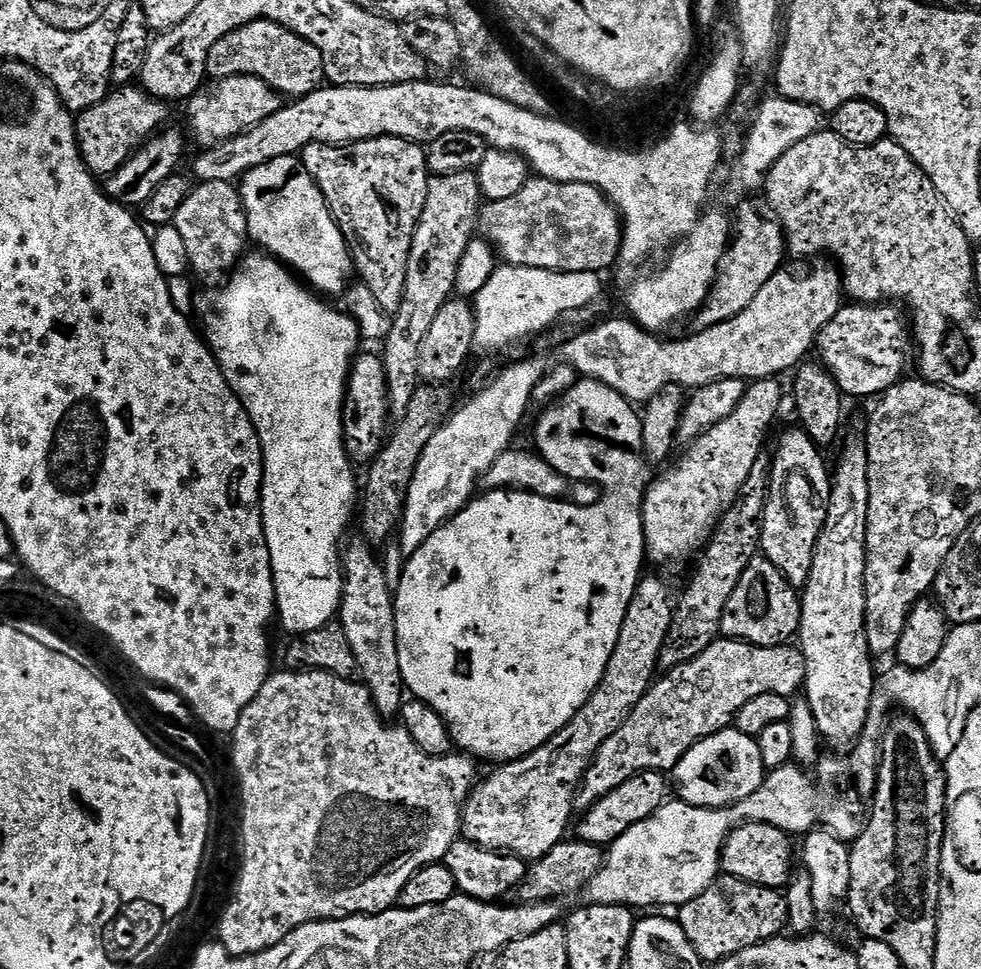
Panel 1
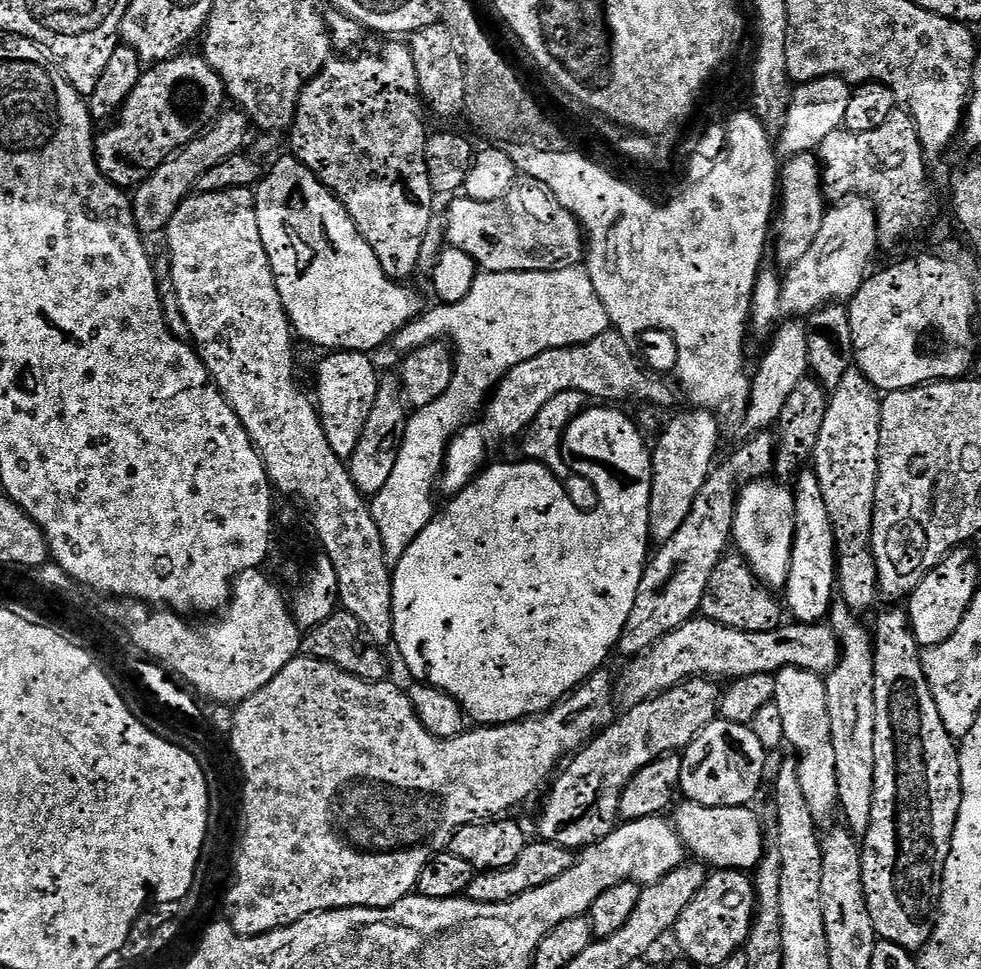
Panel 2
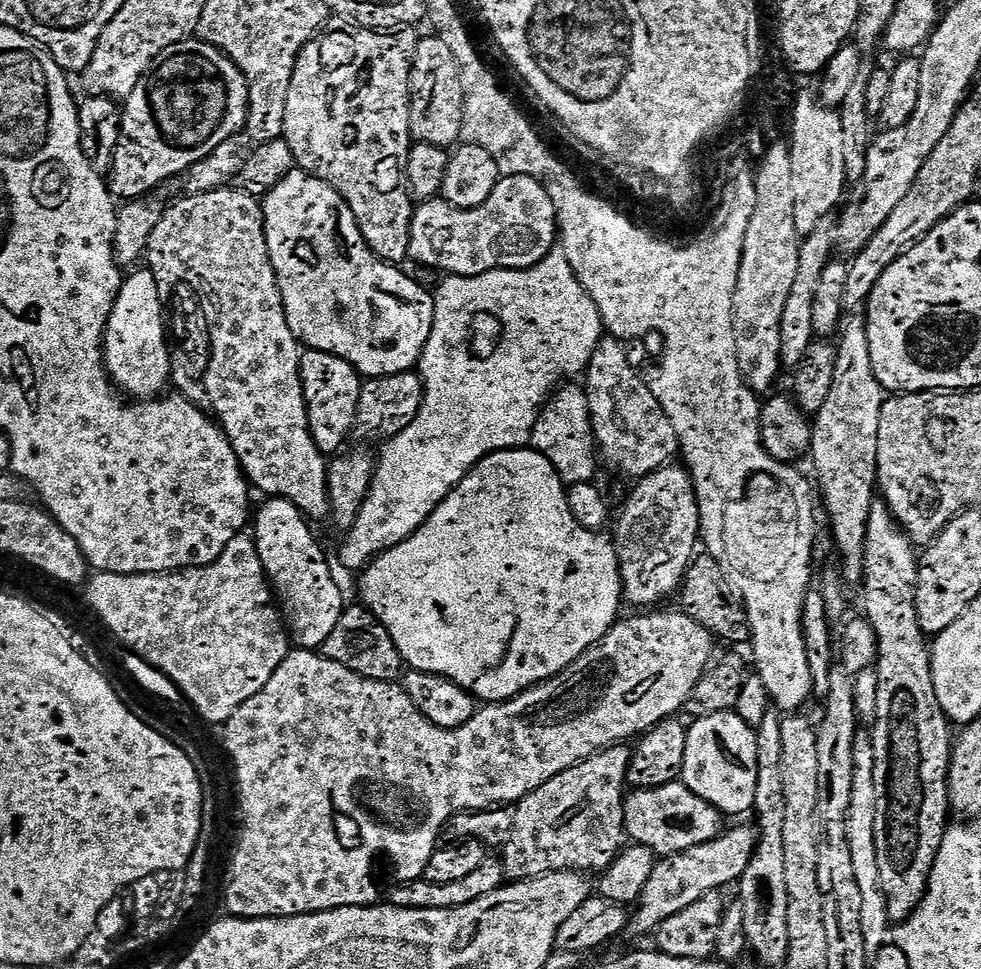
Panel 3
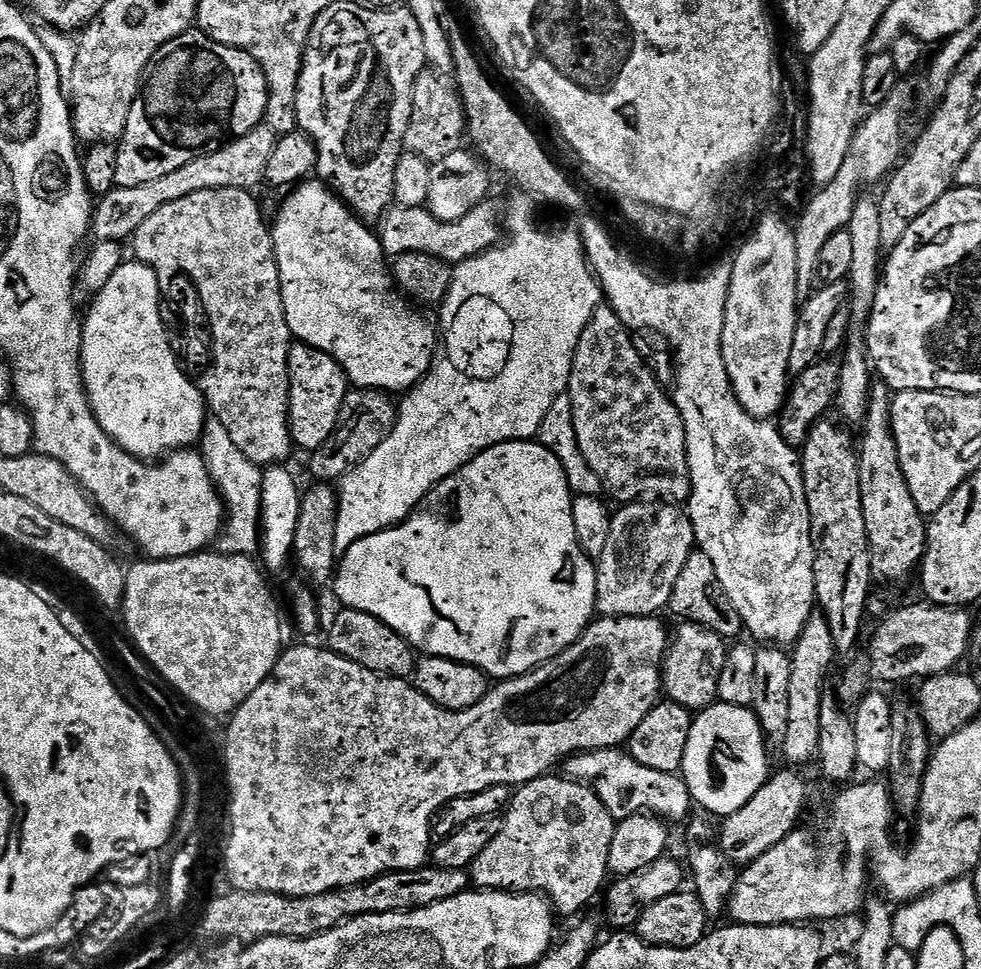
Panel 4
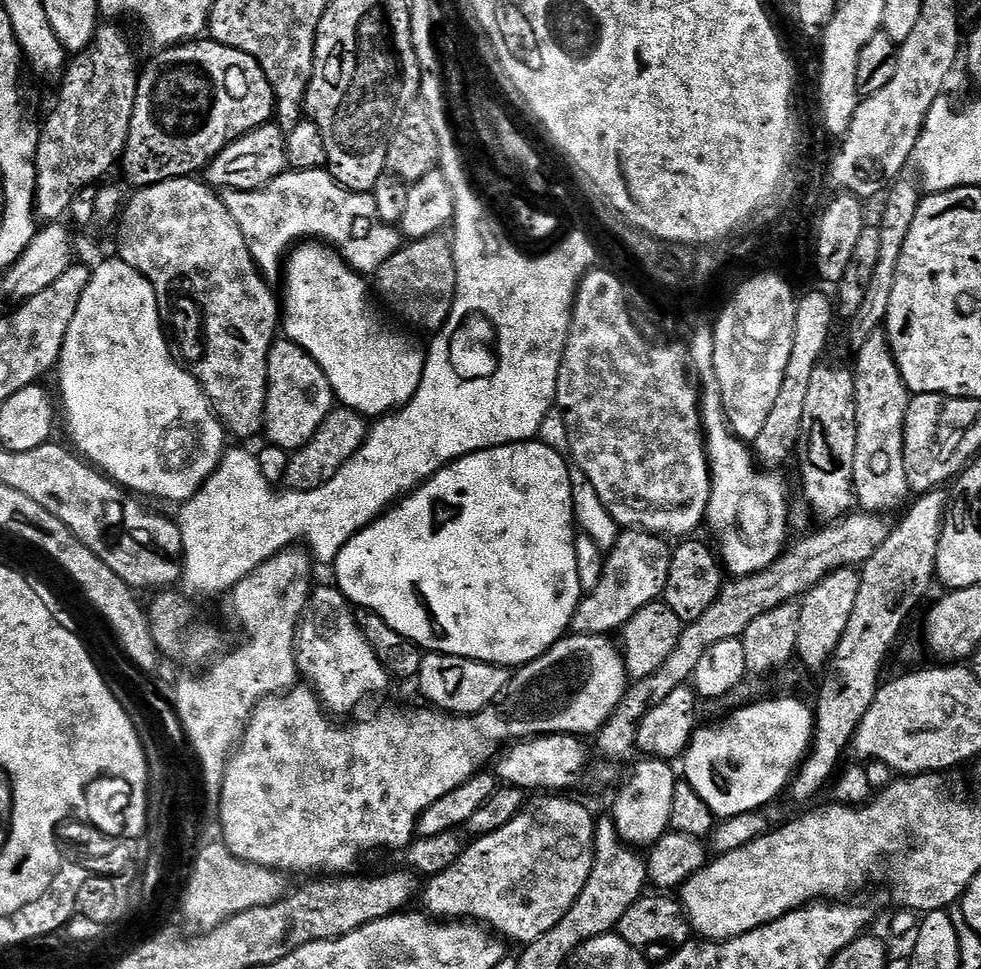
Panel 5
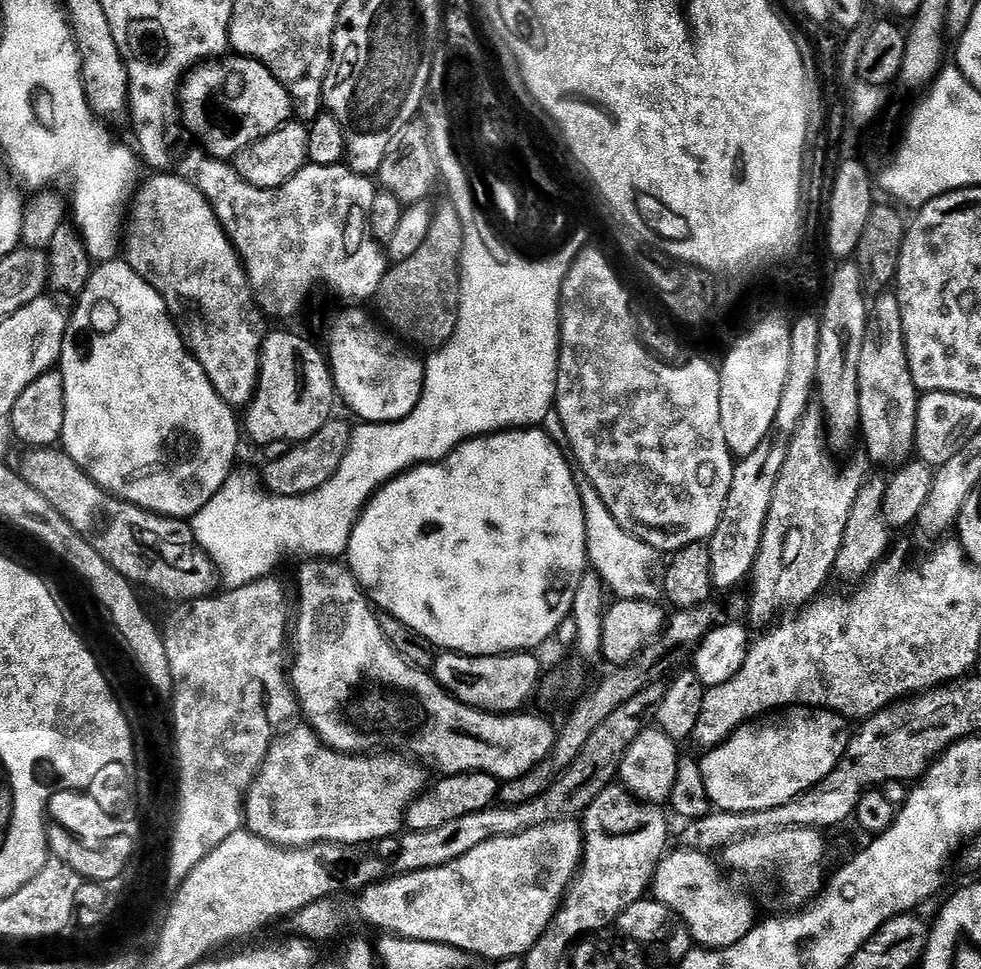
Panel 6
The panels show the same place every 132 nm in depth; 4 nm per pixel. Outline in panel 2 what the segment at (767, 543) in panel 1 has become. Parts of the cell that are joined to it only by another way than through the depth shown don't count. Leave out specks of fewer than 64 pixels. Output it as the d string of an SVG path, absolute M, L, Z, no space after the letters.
M806 470L806 473L799 478L796 490L797 510L794 517L798 527L792 540L788 576L782 587L782 594L784 594L782 600L787 611L788 608L792 611L793 621L814 624L825 617L832 590L834 594L834 589L837 587L837 557L834 555L833 528L813 471Z

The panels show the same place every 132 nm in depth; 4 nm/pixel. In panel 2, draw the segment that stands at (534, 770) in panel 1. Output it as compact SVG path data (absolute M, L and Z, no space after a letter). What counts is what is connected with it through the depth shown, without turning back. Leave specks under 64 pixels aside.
M761 430L755 433L749 444L742 445L725 464L717 463L711 469L677 532L669 540L663 541L658 547L660 549L657 552L655 549L644 565L634 604L618 643L618 652L624 658L647 652L663 636L700 612L710 574L725 555L724 547L729 547L730 544L732 515L736 512L736 497L745 479L743 476L755 468L760 471L757 473L767 473L764 471L772 460L772 451L775 453L777 448L773 433Z

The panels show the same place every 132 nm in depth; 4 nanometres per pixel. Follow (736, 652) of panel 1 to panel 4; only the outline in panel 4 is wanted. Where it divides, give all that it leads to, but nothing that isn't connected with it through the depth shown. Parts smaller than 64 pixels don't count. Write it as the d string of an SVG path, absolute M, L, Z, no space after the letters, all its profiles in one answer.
M556 775L540 776L515 789L512 802L503 817L502 830L498 838L494 838L494 842L490 842L490 846L486 846L482 854L478 854L470 869L470 880L480 890L543 894L551 899L555 911L563 917L562 915L572 916L575 912L582 911L599 894L600 887L601 892L605 887L604 879L609 879L610 876L610 844L614 842L614 830L618 822L610 814L610 810L606 810L591 786Z

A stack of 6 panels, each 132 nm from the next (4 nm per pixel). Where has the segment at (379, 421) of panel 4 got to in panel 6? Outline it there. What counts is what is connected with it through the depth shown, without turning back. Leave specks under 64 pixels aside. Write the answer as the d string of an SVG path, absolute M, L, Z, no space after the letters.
M333 418L326 421L322 430L318 430L309 440L299 441L290 454L277 460L269 460L263 466L262 484L274 496L305 496L316 492L323 484L330 482L334 474L338 474L338 466L342 466L342 458L346 458L346 450L350 446L353 425L344 420Z

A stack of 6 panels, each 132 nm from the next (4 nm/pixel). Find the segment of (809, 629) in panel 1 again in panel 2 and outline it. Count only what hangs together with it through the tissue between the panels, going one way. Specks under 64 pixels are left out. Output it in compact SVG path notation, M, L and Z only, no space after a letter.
M839 606L830 612L830 627L832 633L839 641L839 660L827 673L824 680L825 688L825 710L827 735L830 737L830 757L835 764L837 780L838 808L844 811L847 827L853 833L863 833L870 820L872 809L872 786L874 782L874 636L859 624L857 617L848 608Z

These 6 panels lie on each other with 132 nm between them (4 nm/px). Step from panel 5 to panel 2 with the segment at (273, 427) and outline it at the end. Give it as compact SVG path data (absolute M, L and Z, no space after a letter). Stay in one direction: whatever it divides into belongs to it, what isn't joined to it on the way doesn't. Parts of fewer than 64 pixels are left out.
M332 350L325 356L328 357L316 368L314 403L320 413L326 442L330 442L330 450L334 450L340 460L347 462L358 446L358 438L362 438L366 418L374 406L379 384L378 371L372 365L373 357L366 352Z

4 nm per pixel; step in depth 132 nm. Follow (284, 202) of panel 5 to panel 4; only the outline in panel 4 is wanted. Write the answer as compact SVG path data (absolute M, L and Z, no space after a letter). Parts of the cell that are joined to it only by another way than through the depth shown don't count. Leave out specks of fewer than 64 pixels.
M485 202L479 204L466 218L458 218L458 222L442 222L434 218L427 207L401 208L393 206L388 209L383 217L384 229L379 229L380 243L384 245L385 253L395 258L407 252L421 252L422 254L434 254L434 258L442 258L453 266L463 260L469 260L480 256L483 252L489 252L497 247L502 240L502 208L501 205Z

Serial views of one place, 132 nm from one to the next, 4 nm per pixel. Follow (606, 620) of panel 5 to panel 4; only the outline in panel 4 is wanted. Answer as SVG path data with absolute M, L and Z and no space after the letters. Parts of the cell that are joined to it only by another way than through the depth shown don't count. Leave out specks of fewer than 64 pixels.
M636 501L619 507L612 516L609 541L597 561L597 613L612 617L657 615L672 597L674 583L695 549L693 526L683 509L675 505L647 504Z

